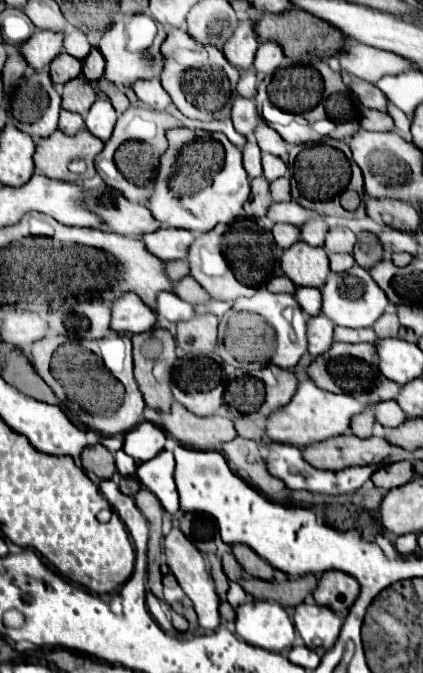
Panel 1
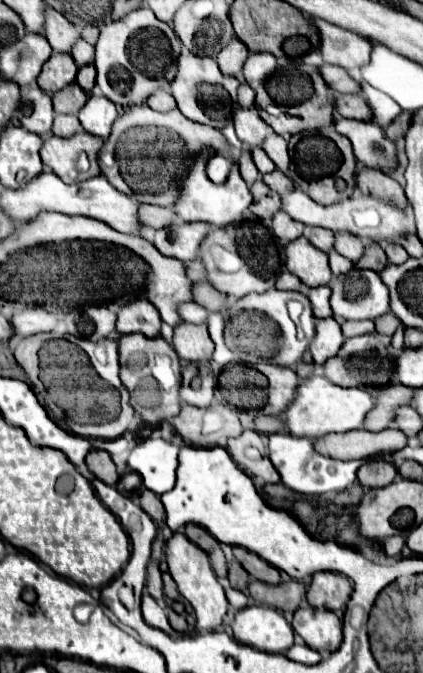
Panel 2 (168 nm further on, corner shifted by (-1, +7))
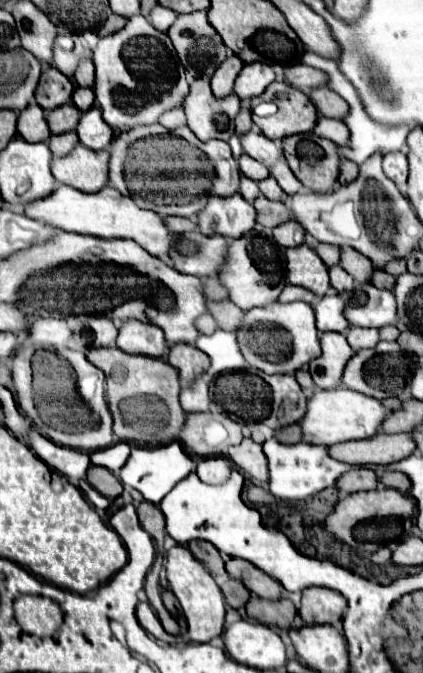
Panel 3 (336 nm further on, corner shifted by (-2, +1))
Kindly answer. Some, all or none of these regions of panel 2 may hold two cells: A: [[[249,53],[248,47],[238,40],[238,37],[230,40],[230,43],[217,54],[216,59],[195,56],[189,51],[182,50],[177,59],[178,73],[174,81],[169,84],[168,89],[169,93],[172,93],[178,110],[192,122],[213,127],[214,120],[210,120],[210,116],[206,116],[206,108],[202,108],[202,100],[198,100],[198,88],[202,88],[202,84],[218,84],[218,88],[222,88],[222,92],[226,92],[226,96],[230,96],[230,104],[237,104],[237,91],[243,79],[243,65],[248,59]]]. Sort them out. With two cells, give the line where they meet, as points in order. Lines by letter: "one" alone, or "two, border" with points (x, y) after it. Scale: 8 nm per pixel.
A: two, border (215, 59), (218, 69), (223, 74), (233, 75), (240, 80)

